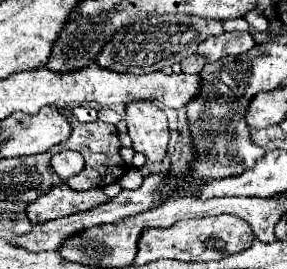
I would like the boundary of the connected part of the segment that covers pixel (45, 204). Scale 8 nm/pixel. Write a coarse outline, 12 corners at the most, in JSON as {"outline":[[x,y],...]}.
{"outline":[[58,184],[28,204],[32,224],[78,214],[108,198],[102,188]]}

